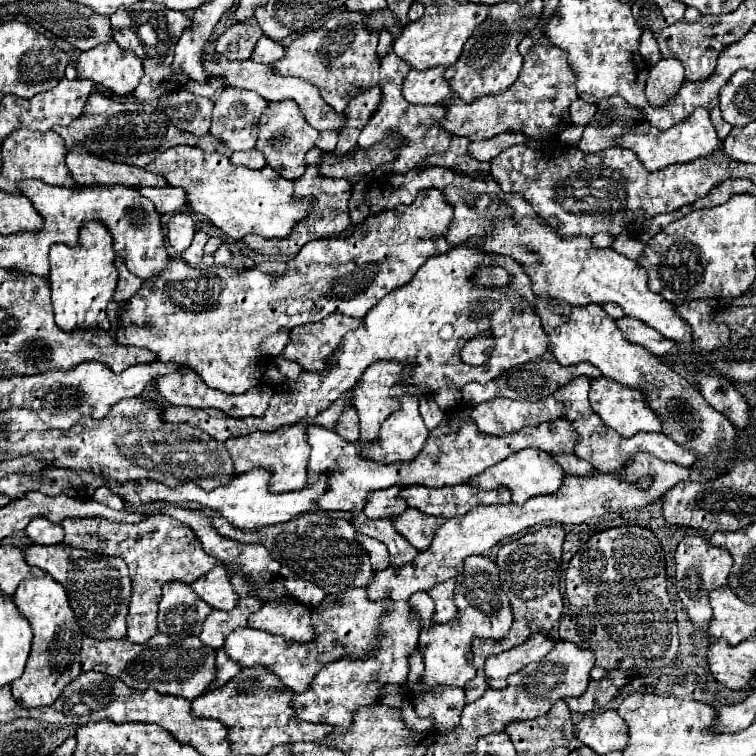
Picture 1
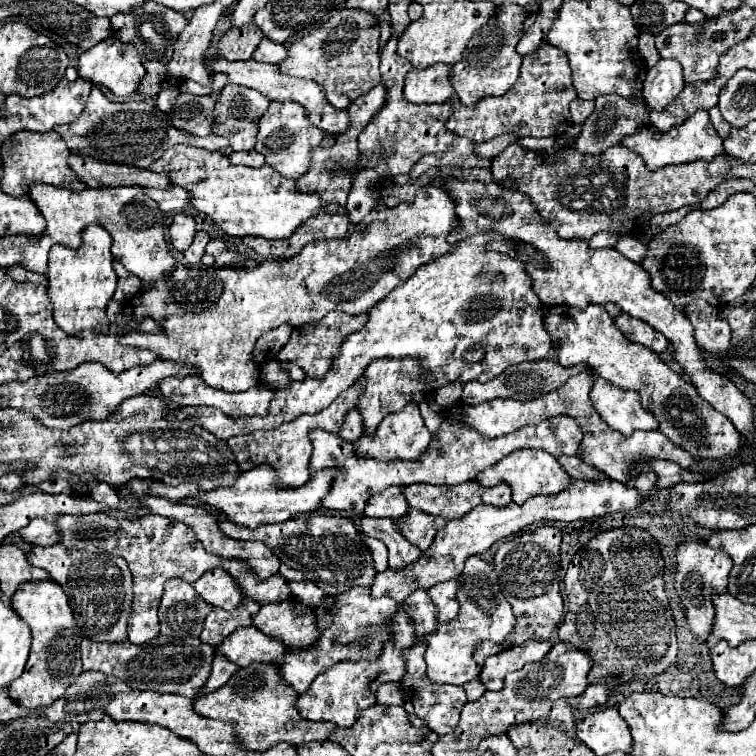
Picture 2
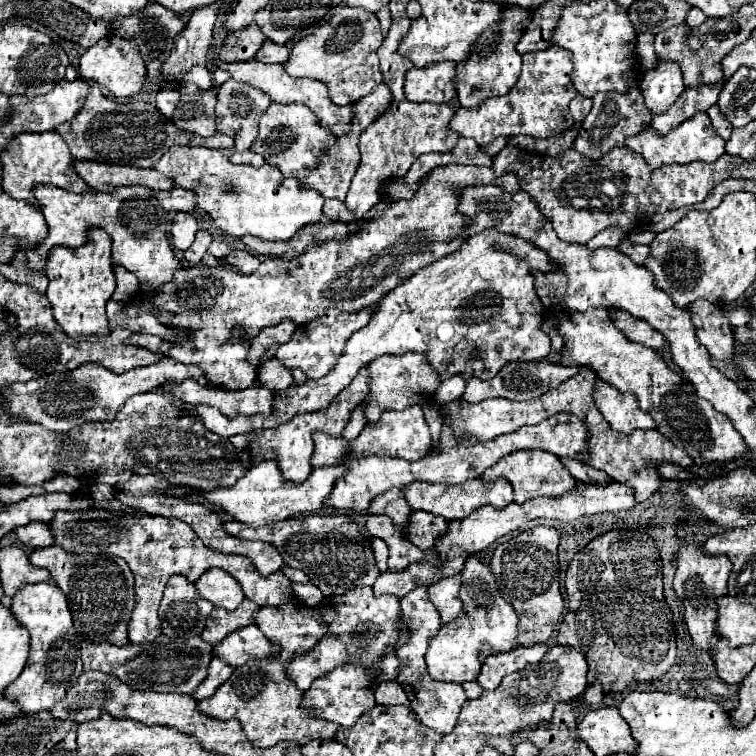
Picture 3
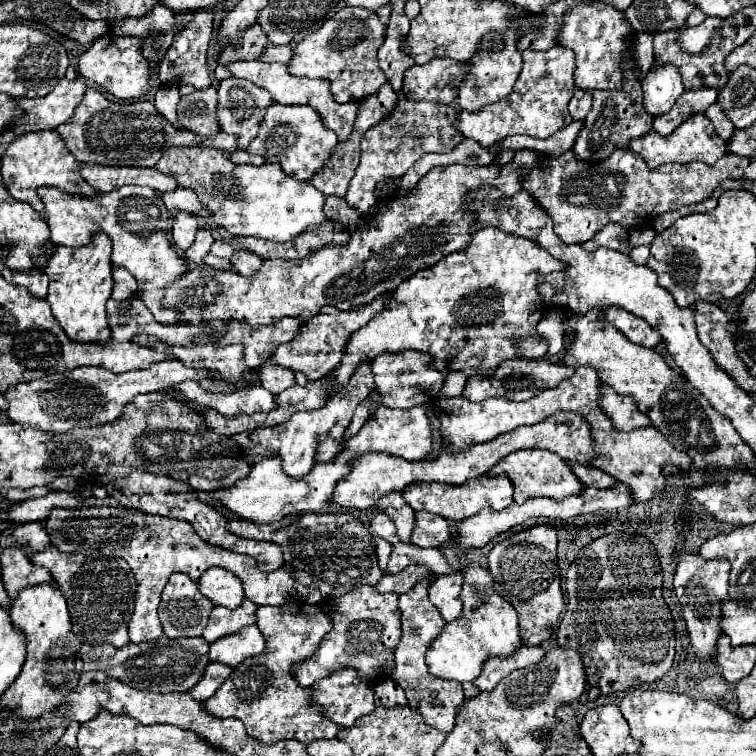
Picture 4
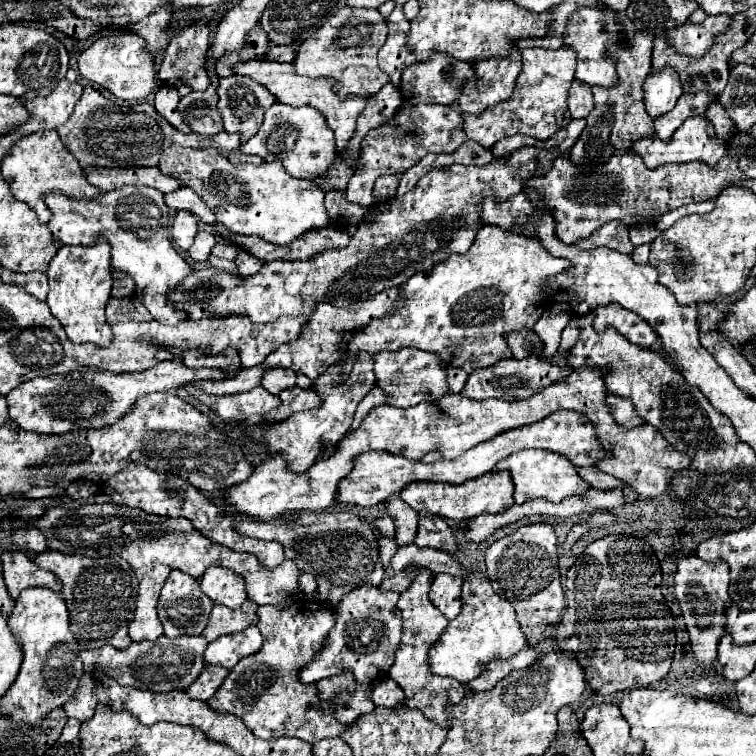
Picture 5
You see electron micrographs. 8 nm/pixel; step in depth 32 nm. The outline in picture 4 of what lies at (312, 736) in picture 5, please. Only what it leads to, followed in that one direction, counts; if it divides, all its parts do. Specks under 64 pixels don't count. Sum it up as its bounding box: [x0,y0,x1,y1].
[204,602,338,744]

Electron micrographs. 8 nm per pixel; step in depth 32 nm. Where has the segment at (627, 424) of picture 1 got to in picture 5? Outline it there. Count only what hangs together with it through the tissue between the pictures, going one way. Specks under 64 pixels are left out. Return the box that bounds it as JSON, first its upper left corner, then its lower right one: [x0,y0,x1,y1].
[606,392,644,428]

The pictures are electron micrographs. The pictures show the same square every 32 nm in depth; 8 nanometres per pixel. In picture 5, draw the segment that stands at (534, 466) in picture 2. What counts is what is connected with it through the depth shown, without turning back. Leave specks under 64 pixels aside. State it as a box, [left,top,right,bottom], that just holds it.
[494,450,590,504]

